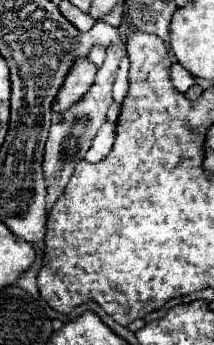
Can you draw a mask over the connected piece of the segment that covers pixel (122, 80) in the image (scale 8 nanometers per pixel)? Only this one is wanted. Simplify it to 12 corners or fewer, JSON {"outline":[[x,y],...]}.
{"outline":[[124,57],[112,91],[113,99],[122,105],[129,89],[128,67]]}

